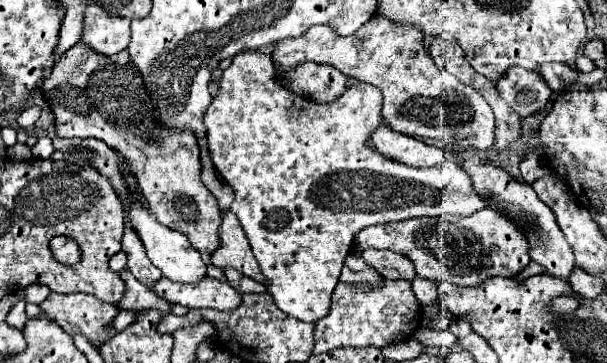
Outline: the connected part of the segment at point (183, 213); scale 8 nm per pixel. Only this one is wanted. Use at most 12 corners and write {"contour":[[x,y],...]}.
{"contour":[[79,41],[41,91],[57,136],[127,159],[151,213],[221,247],[197,141],[151,119],[127,51]]}

